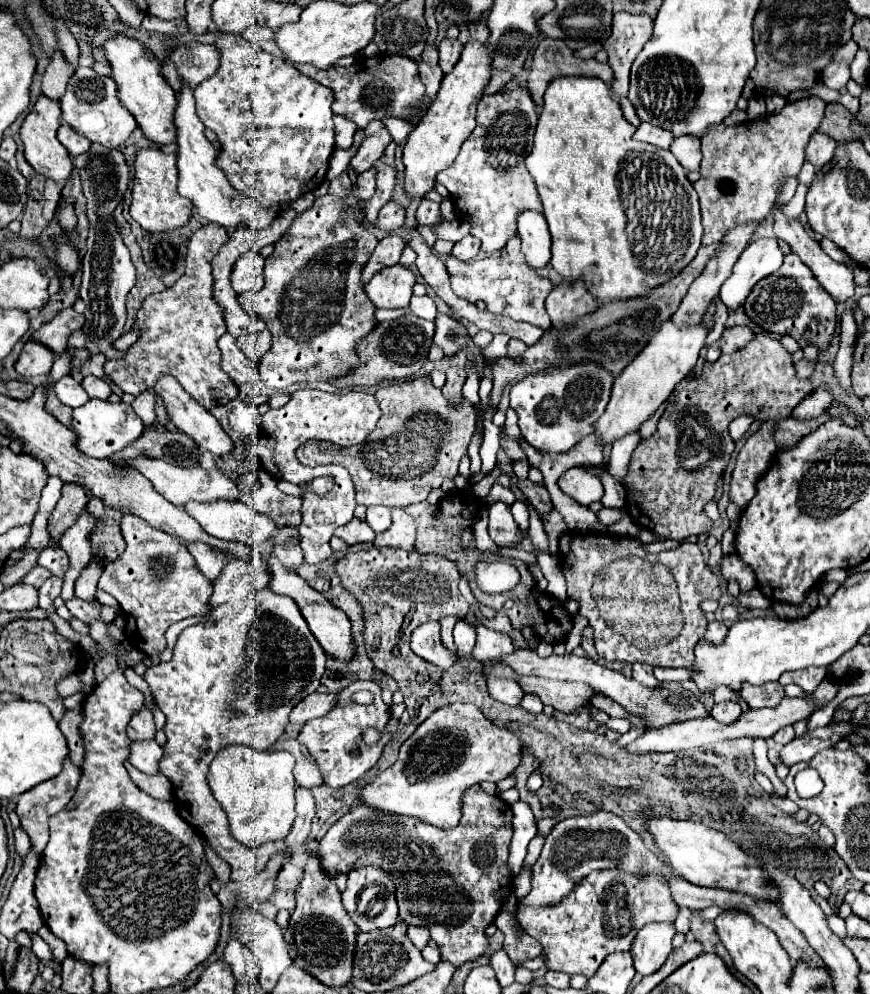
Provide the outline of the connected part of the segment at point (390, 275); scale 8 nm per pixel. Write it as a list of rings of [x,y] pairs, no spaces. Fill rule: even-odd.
[[[395,264],[377,272],[367,282],[365,292],[377,308],[405,308],[409,306],[415,284],[417,276],[409,268]]]

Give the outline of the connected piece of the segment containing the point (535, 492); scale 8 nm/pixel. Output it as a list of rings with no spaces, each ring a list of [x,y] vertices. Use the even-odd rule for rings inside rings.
[[[517,480],[515,484],[521,490],[521,494],[535,506],[537,512],[549,512],[553,508],[553,504],[549,500],[549,492],[545,486],[533,484],[531,480]]]

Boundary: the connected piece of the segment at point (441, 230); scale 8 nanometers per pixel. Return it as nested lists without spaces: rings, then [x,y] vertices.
[[[451,220],[451,222],[441,222],[435,226],[435,234],[439,240],[451,240],[459,242],[469,234],[469,224],[465,220]]]

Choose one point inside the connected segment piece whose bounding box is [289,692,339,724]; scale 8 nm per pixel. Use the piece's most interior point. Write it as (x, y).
(315, 705)

